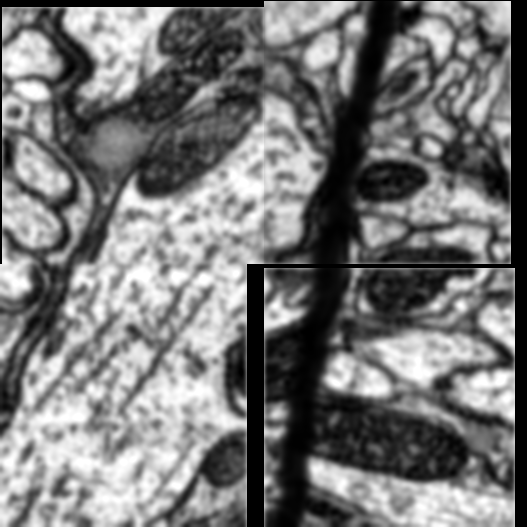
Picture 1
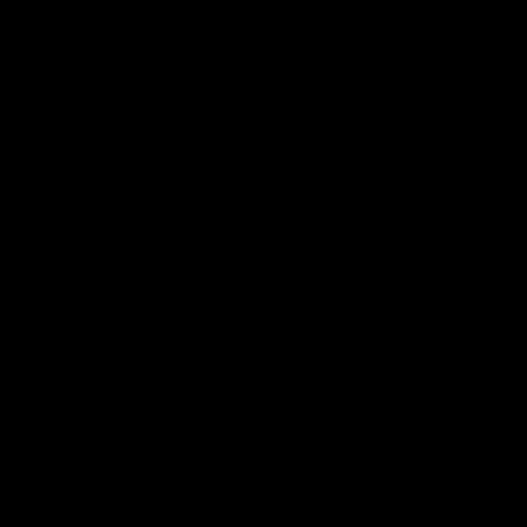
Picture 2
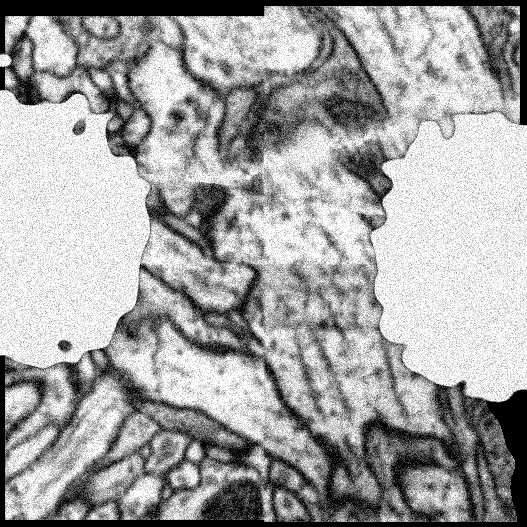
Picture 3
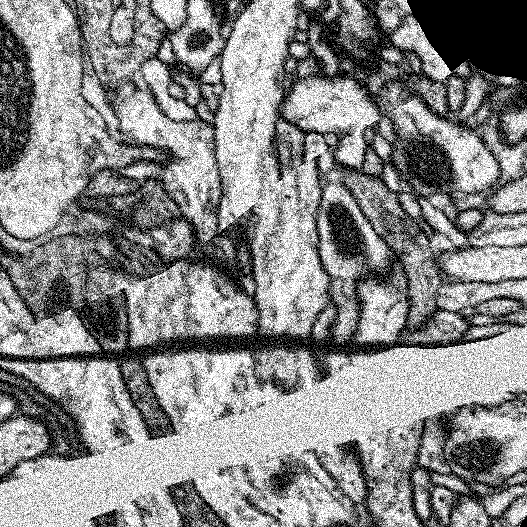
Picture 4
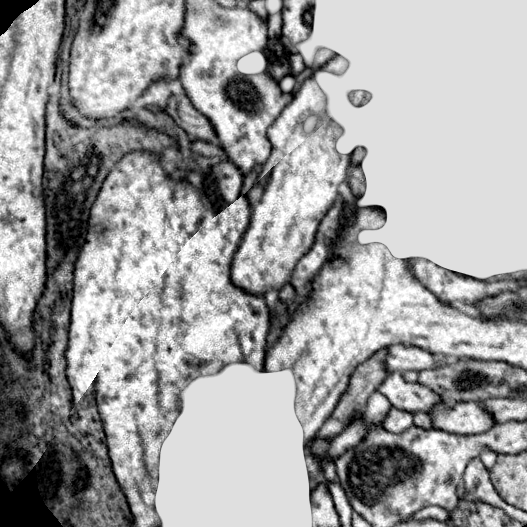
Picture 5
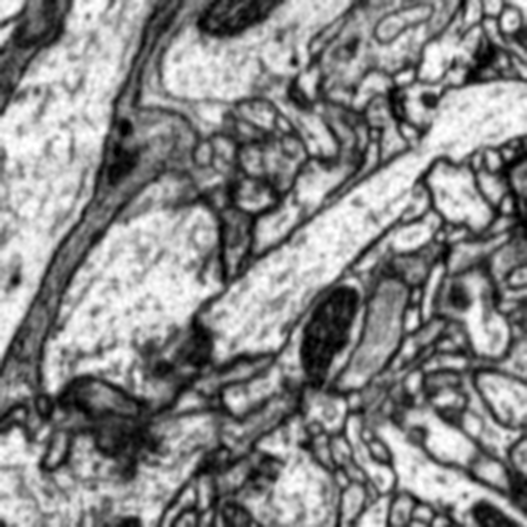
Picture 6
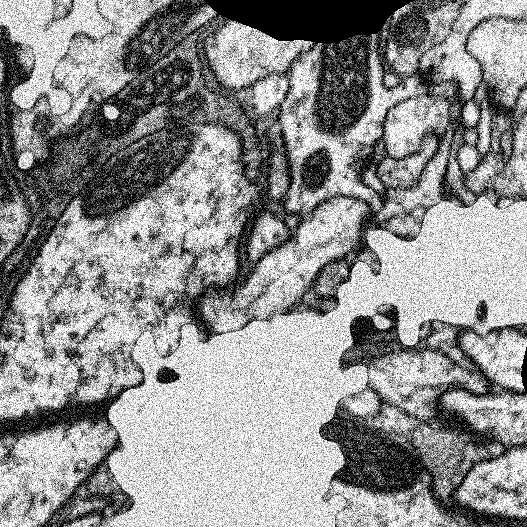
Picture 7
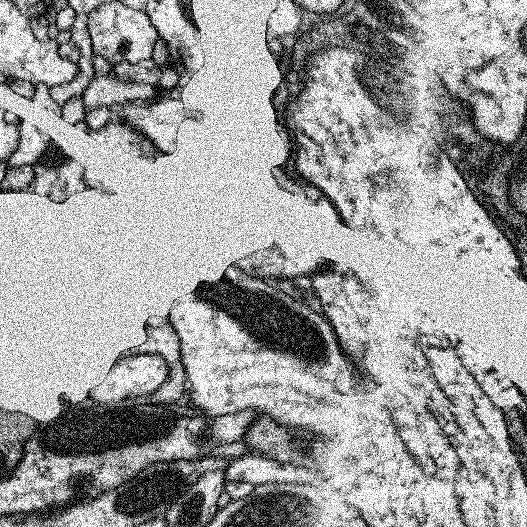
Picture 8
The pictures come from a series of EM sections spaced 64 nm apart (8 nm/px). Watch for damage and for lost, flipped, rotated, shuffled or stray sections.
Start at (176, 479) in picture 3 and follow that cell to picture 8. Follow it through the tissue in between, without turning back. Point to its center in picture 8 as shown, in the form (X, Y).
(239, 490)

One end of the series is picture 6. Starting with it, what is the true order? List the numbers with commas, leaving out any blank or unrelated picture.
6, 4, 3, 5, 8, 7, 1

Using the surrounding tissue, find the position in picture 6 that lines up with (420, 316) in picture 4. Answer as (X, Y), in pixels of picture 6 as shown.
(326, 398)

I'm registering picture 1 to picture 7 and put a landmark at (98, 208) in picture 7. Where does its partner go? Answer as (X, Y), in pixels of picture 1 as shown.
(156, 187)

